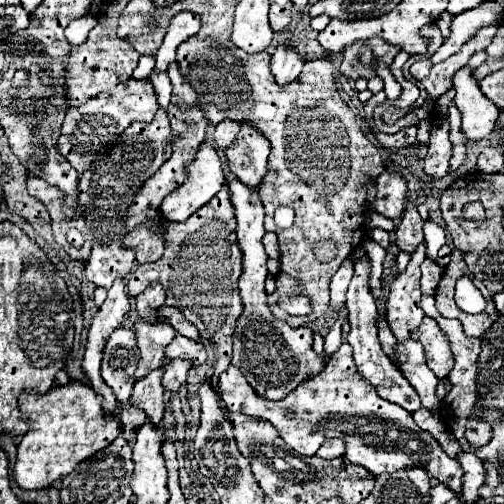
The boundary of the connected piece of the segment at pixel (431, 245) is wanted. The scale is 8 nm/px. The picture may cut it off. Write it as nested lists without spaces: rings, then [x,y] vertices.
[[[431,218],[425,220],[423,234],[425,234],[425,242],[427,242],[427,256],[435,260],[439,248],[446,243],[446,234],[443,232],[443,228],[439,224],[435,224]]]

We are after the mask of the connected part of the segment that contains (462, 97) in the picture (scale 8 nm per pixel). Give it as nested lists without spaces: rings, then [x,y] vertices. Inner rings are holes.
[[[463,66],[453,76],[453,86],[457,90],[455,94],[455,106],[461,112],[461,130],[467,140],[477,142],[487,138],[495,122],[499,118],[499,108],[485,98],[485,94],[479,90],[479,84],[471,78],[471,68]]]

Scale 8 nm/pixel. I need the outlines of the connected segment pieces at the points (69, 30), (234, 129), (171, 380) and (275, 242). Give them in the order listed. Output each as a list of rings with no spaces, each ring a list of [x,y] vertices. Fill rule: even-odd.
[[[89,13],[81,18],[72,20],[65,29],[65,36],[67,36],[67,40],[69,40],[73,46],[75,46],[75,44],[81,44],[81,42],[85,42],[89,30],[96,24],[96,16]]]
[[[223,120],[223,122],[219,122],[219,124],[215,126],[213,140],[215,140],[215,144],[223,150],[223,148],[227,148],[227,146],[231,146],[231,144],[235,142],[237,134],[239,134],[239,124],[233,122],[233,120]]]
[[[171,360],[171,366],[167,366],[163,374],[163,388],[169,392],[177,392],[179,386],[185,382],[185,376],[193,364],[187,360]]]
[[[267,232],[265,238],[263,238],[263,244],[265,244],[265,250],[267,250],[269,258],[279,258],[279,238],[277,238],[277,232]]]

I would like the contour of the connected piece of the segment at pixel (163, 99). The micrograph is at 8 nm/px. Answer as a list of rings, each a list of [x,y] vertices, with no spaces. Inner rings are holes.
[[[165,72],[163,74],[151,74],[149,80],[151,80],[151,84],[153,84],[155,92],[157,92],[159,106],[167,110],[171,103],[172,94],[172,85],[169,82],[169,78],[167,78],[167,74]]]

